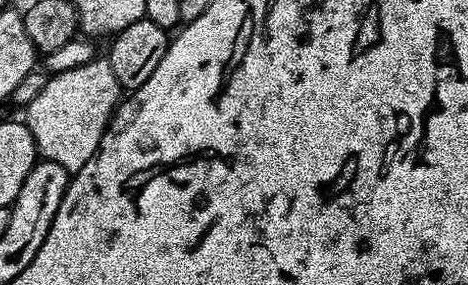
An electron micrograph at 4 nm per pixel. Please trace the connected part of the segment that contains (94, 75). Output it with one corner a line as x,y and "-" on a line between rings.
95,59
84,63
84,67
53,74
47,80
44,91
40,91
40,95
36,95
36,99
32,99
32,103
25,106
24,109
24,113
26,113
24,123
30,129
32,139
38,148
39,158
52,163
60,163
60,167
64,167
71,175
79,173
84,167
84,163
88,163
88,159
92,159
98,154
98,145
102,142
102,136
107,131
110,118
118,108
123,93
124,90
118,84
116,75
112,75
112,67
109,60
106,59
102,59
102,61

